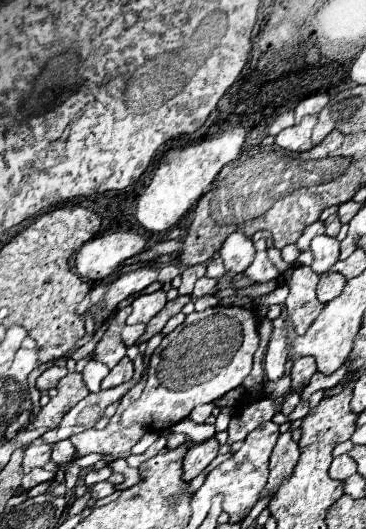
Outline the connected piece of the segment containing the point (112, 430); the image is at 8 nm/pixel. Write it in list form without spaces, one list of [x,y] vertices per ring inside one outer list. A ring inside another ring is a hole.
[[[144,370],[144,376],[142,380],[132,388],[128,390],[120,404],[118,404],[118,410],[114,414],[114,418],[110,418],[108,426],[102,430],[96,430],[96,428],[90,428],[78,434],[74,434],[70,438],[70,442],[74,444],[76,448],[76,458],[82,458],[86,454],[92,454],[92,452],[98,452],[102,456],[126,456],[130,454],[130,448],[142,438],[142,434],[146,432],[146,428],[142,426],[130,426],[130,428],[122,428],[120,426],[120,414],[126,406],[130,406],[140,394],[142,394],[142,388],[146,384],[146,370]]]

